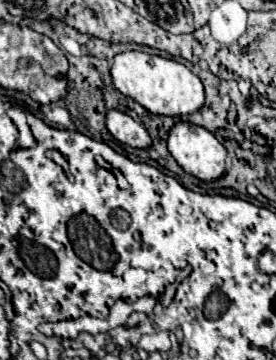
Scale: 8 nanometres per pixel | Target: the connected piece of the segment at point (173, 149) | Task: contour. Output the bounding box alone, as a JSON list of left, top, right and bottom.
[168,122,226,182]

